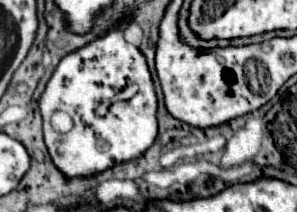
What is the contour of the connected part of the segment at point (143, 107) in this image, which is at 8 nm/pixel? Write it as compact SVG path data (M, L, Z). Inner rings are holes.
M121 24L119 28L107 32L103 38L67 54L57 70L53 72L51 80L47 82L47 88L39 100L39 108L43 114L43 132L45 132L45 144L47 150L51 154L53 164L57 166L57 170L67 178L79 178L79 176L95 176L107 168L113 168L115 164L123 164L123 162L131 162L135 158L139 158L153 142L158 135L157 121L157 98L155 98L155 88L153 88L153 80L149 74L149 68L145 64L143 54L137 50L137 46L125 42L123 38L123 30L127 24ZM129 84L137 86L137 94L129 100L117 100L117 94L127 88ZM99 106L107 106L107 112L95 112ZM63 110L73 118L73 128L67 134L59 134L51 128L49 120L51 114Z

